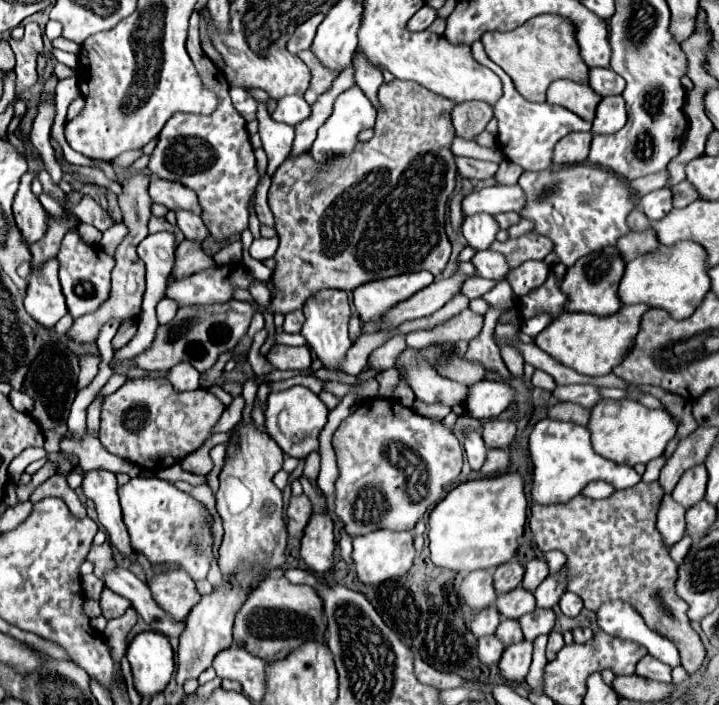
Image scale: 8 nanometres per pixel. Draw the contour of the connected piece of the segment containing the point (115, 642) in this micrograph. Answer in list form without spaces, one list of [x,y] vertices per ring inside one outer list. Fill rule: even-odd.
[[[131,606],[121,618],[109,620],[109,624],[107,624],[105,632],[103,632],[105,640],[107,640],[109,646],[113,648],[113,656],[115,656],[117,662],[121,662],[121,658],[123,658],[123,654],[125,654],[125,638],[127,638],[127,634],[129,634],[129,630],[135,626],[135,622],[137,622],[137,612],[135,612],[135,608]]]

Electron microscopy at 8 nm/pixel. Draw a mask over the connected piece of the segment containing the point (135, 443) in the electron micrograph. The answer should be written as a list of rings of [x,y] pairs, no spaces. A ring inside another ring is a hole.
[[[163,376],[133,378],[105,398],[99,440],[111,454],[145,470],[169,468],[203,446],[223,410],[221,400],[205,388],[175,392],[171,382]]]

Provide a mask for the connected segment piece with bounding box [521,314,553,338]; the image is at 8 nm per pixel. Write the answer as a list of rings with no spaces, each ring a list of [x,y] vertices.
[[[535,314],[535,318],[529,318],[529,320],[523,320],[523,324],[521,324],[521,332],[525,332],[525,334],[529,334],[531,338],[535,338],[549,322],[553,320],[553,316],[551,314]]]

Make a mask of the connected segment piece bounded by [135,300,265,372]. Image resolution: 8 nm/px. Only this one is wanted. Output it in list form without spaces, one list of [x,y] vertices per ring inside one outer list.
[[[229,300],[223,304],[183,306],[169,324],[157,328],[155,340],[145,352],[135,358],[135,364],[147,372],[167,372],[179,362],[191,362],[199,372],[205,372],[217,362],[219,354],[231,350],[241,340],[241,336],[247,334],[253,314],[263,310],[265,308],[257,302],[251,304],[241,300]]]

